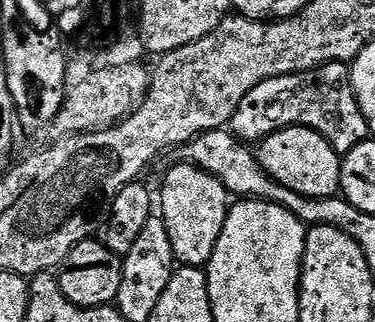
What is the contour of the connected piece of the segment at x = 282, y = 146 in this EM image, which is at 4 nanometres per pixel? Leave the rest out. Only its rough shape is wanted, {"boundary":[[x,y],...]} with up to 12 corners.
{"boundary":[[316,130],[264,138],[266,173],[305,198],[341,189],[342,155]]}

